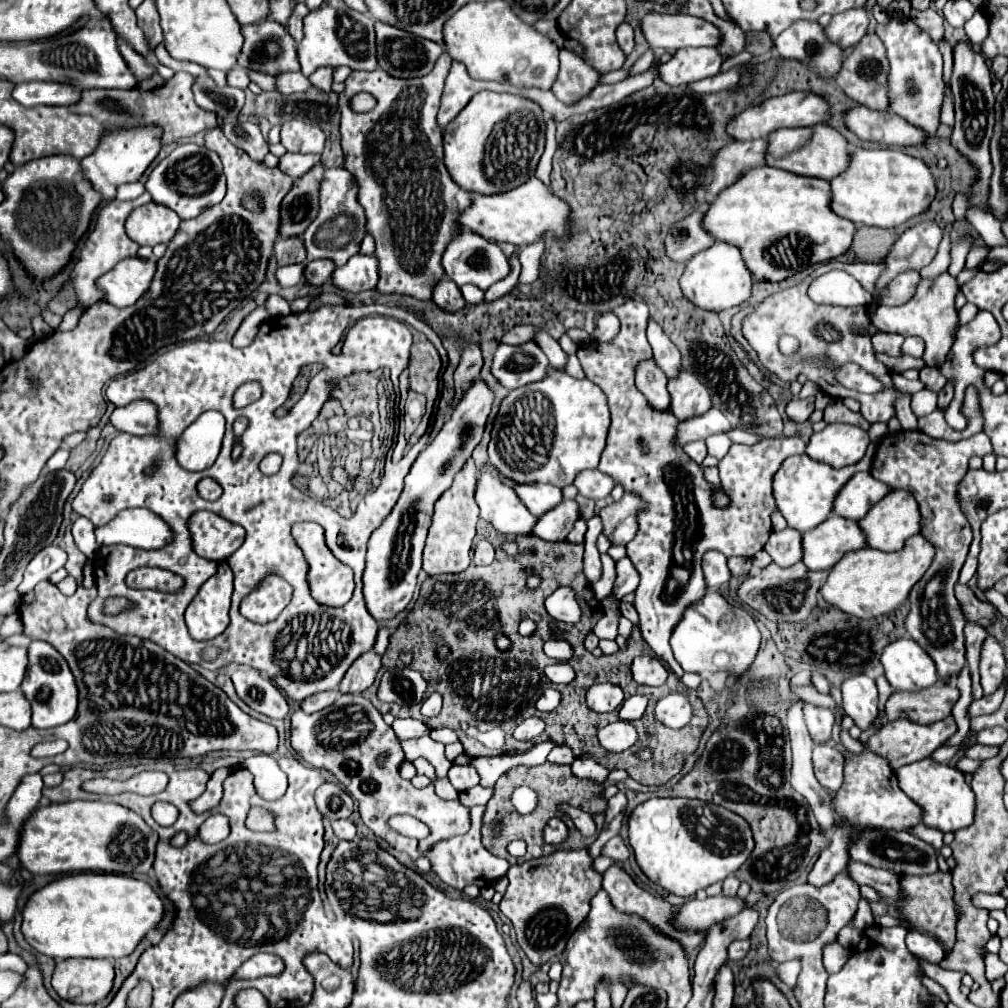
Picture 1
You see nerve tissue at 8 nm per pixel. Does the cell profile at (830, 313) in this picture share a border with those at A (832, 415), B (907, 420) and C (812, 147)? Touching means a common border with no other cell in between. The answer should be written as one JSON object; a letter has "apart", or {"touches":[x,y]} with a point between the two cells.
{"A":{"touches":[864,417]},"B":{"touches":[894,403]},"C":"apart"}

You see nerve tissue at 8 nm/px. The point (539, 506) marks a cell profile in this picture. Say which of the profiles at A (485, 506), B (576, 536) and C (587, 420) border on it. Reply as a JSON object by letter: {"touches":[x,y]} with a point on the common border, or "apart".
{"A":{"touches":[518,497]},"B":"apart","C":{"touches":[531,482]}}

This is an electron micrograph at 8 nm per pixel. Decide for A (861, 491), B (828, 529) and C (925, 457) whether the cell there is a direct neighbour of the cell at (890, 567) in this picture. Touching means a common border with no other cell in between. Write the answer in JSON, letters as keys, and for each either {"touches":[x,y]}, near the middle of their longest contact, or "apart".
{"A":"apart","B":{"touches":[847,552]},"C":{"touches":[930,563]}}

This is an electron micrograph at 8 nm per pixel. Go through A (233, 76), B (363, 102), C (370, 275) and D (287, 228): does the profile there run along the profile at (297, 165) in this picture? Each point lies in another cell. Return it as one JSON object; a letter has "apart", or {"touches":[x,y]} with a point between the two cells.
{"A":"apart","B":"apart","C":"apart","D":{"touches":[306,172]}}

